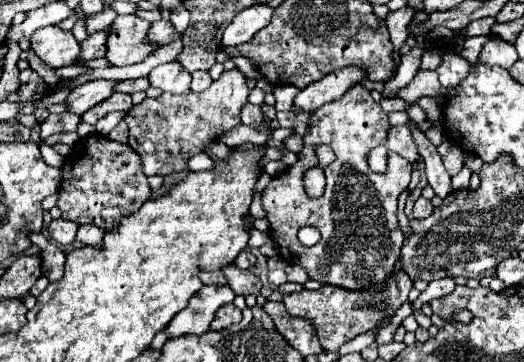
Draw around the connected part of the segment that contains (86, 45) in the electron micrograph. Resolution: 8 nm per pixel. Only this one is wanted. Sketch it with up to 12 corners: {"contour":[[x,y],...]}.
{"contour":[[107,30],[95,32],[81,42],[77,62],[105,58]]}

